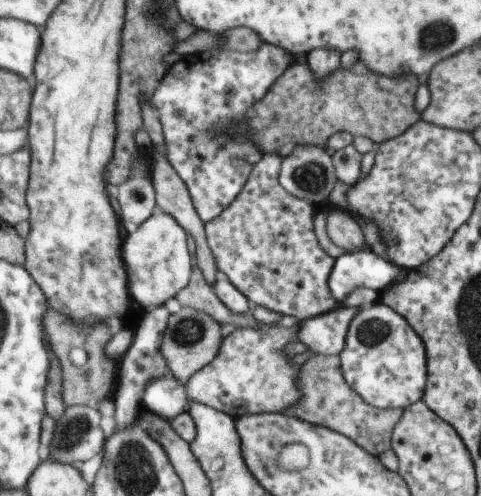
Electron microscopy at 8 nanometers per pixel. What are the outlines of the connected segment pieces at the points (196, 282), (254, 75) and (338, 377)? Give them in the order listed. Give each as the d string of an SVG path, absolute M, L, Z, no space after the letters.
M197 268L191 269L189 284L175 296L175 300L181 307L205 311L219 323L233 324L234 327L256 327L259 325L251 318L250 312L247 315L237 315L223 306L218 295L206 283L206 279L202 277L202 272Z
M261 43L249 52L219 51L183 56L170 66L154 91L151 102L165 141L166 161L183 181L191 204L203 224L217 217L238 196L255 164L261 160L262 152L256 147L255 140L244 137L236 129L236 123L246 116L254 103L262 100L268 89L289 68L290 55L280 46Z
M338 355L311 356L299 368L300 400L285 410L283 414L327 426L327 428L351 438L351 442L355 442L357 446L376 457L389 448L394 426L402 416L401 409L380 409L365 404L343 378Z

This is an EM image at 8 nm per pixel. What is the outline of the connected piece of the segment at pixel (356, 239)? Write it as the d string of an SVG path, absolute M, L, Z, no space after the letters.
M329 204L318 207L322 208L327 212L325 220L327 236L336 247L344 250L345 254L367 249L360 226L352 214L339 211Z

